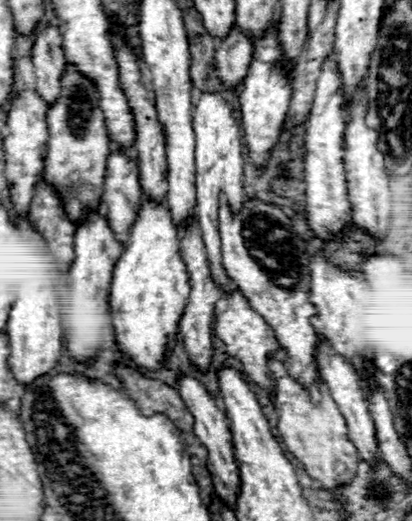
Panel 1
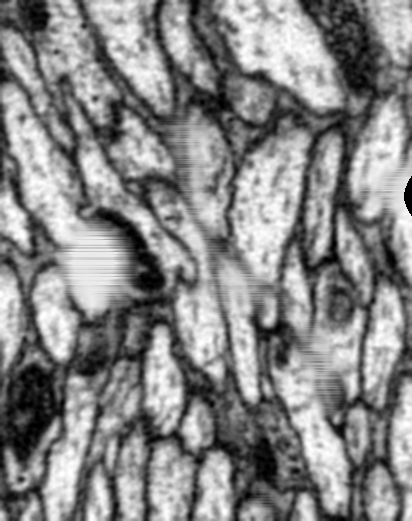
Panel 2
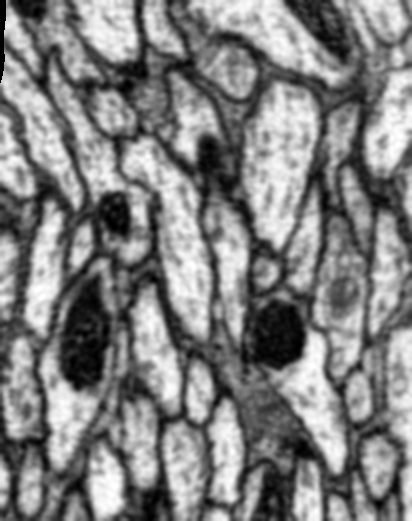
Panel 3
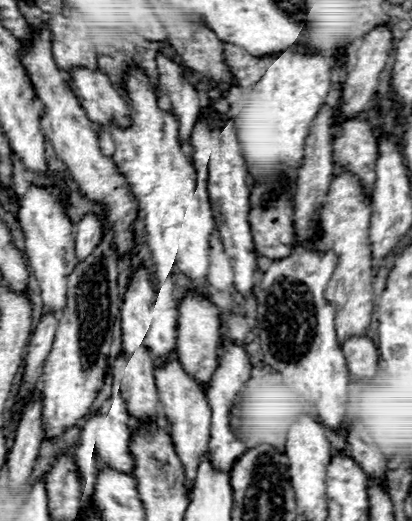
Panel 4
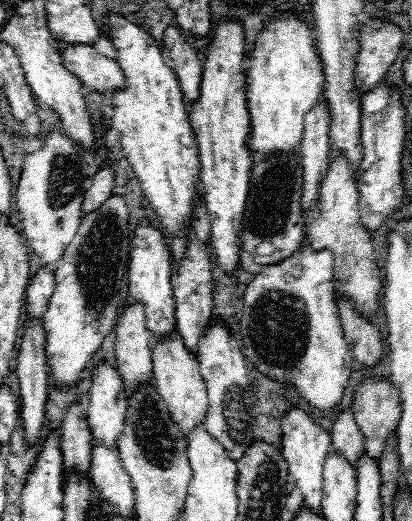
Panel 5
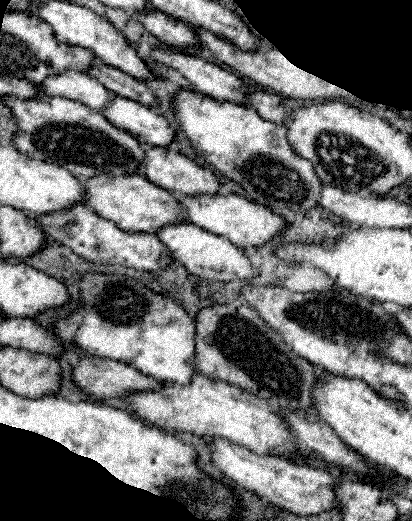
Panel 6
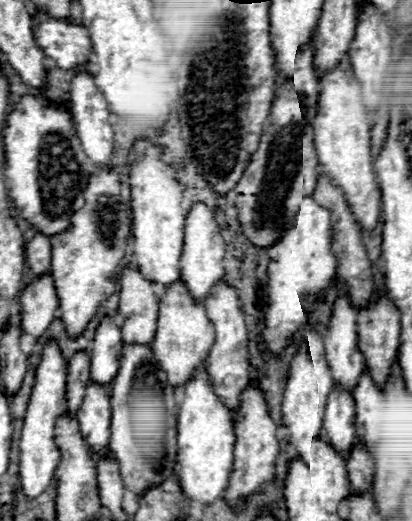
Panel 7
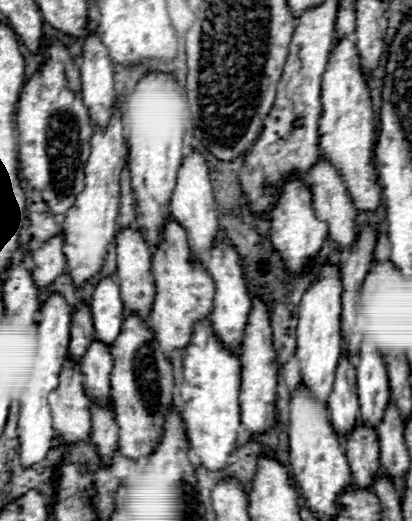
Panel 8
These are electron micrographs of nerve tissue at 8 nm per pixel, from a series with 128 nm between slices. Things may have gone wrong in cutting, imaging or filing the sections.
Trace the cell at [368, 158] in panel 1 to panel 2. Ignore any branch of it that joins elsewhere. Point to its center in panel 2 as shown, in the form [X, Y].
[57, 318]

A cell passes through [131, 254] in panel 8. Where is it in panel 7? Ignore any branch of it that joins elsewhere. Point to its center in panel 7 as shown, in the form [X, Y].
[139, 310]

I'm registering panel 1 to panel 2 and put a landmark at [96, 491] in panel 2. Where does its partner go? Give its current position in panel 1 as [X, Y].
[327, 32]

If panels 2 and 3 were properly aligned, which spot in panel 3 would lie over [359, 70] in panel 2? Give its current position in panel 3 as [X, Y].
[356, 76]

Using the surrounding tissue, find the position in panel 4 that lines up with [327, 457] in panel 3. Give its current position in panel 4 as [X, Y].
[331, 445]

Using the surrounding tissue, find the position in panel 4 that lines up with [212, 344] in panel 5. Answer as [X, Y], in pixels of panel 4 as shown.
[222, 335]

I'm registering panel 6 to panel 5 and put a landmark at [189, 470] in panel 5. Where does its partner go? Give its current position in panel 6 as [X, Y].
[21, 152]

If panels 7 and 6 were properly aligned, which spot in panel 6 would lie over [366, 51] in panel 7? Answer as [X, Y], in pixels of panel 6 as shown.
[324, 483]

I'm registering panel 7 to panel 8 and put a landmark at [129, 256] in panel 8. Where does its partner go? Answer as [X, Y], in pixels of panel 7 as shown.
[132, 268]

